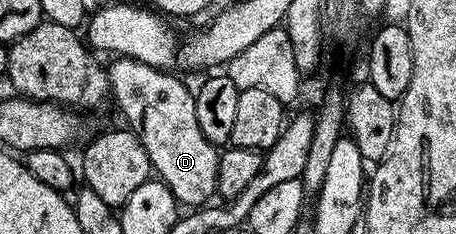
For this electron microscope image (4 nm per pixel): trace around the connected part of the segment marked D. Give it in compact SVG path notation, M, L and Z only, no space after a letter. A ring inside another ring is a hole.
M118 56L111 62L113 64L109 63L106 68L111 99L116 99L121 114L128 119L127 127L139 136L148 160L152 163L152 172L172 191L177 205L207 205L211 201L208 199L217 195L220 152L217 145L210 143L202 134L202 126L198 126L198 110L193 89L188 89L178 77L172 76L176 74L171 71L146 66L146 62L138 62L134 58Z

